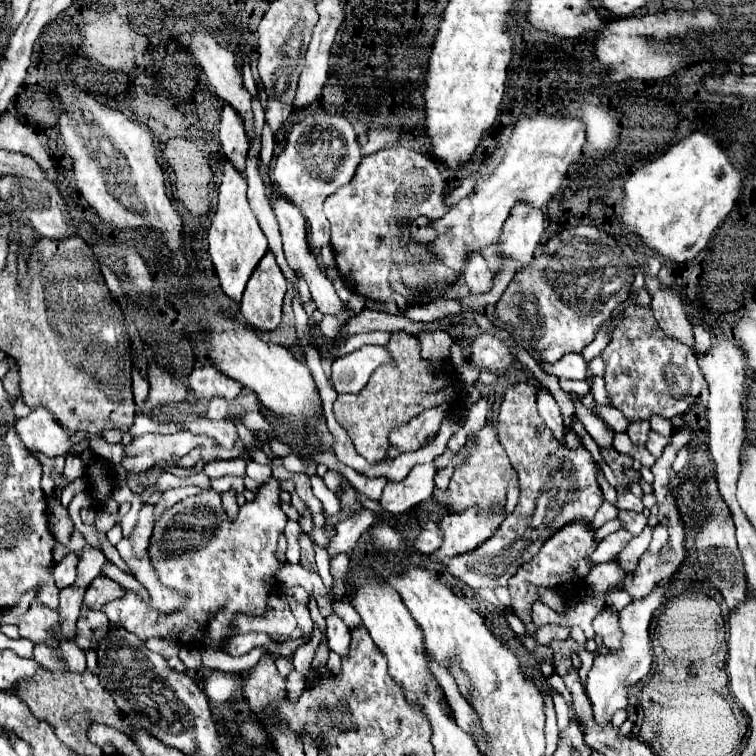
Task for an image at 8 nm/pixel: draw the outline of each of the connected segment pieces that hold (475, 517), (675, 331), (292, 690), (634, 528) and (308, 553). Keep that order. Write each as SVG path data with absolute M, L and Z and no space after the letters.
M470 508L462 514L440 516L436 520L436 526L442 532L448 532L448 542L444 542L444 546L432 558L444 560L448 556L474 550L478 544L482 544L496 532L502 520L504 520L504 510L488 518L488 512L478 512L478 508Z
M646 274L646 290L652 298L650 306L654 310L654 318L658 320L660 328L668 336L676 336L676 340L684 340L684 344L694 348L692 328L686 312L682 310L682 300L678 292L664 286L658 276L650 276L650 274Z
M292 670L292 672L288 674L288 698L290 698L292 702L296 702L296 700L300 698L300 694L302 694L304 686L306 686L304 676L298 674L296 670Z
M628 512L628 516L622 516L622 514L620 514L620 520L622 520L624 524L628 524L628 530L630 530L634 536L638 536L638 534L644 530L644 526L646 526L646 516L644 516L644 514Z
M300 536L300 548L302 548L302 566L306 570L312 570L312 572L318 572L316 570L316 564L314 564L314 548L312 548L312 542L308 536Z

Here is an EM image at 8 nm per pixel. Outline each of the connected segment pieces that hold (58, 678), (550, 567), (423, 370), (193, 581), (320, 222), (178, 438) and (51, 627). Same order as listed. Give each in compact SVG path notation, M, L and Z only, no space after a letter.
M46 670L46 676L38 676L34 684L22 684L16 692L26 706L32 710L32 714L38 720L46 720L56 736L68 746L68 730L74 730L74 734L84 734L90 726L90 722L104 722L108 726L114 726L122 730L122 716L116 710L116 704L108 690L102 688L100 680L86 672L50 672Z
M588 522L566 524L550 540L544 542L544 546L538 550L538 554L530 562L526 562L526 564L522 564L522 568L518 568L518 572L512 576L512 580L508 584L508 590L512 594L512 610L526 624L528 634L532 634L536 630L536 626L530 622L532 602L538 600L536 588L538 586L542 586L542 588L560 588L556 584L562 584L562 582L574 582L576 586L582 586L584 576L588 574L588 570L592 566L588 562L588 554L594 548L596 548L594 532L588 530Z
M392 332L386 350L390 352L392 362L378 366L372 372L368 384L358 394L338 394L334 402L336 420L346 428L356 446L356 452L364 456L368 464L384 460L386 452L390 450L390 432L416 418L420 412L444 406L446 402L450 402L454 410L462 410L466 394L462 380L450 372L448 364L422 358L420 340L416 336L406 332Z
M274 476L258 486L258 492L254 492L254 500L240 506L236 520L230 520L224 512L224 508L192 508L192 500L180 500L172 508L164 510L160 520L154 526L154 532L150 536L148 546L148 558L158 574L158 580L176 590L186 598L186 606L178 608L174 612L158 612L152 606L152 598L142 598L140 592L122 588L124 594L120 598L114 598L104 604L102 612L108 616L110 624L122 626L134 634L138 634L142 640L150 638L168 638L182 646L196 644L200 648L224 648L226 640L236 636L234 618L238 614L246 616L264 616L268 612L268 598L274 594L280 584L276 584L276 574L284 566L284 562L278 560L278 538L284 534L288 518L282 510L280 500L280 480Z
M320 104L304 108L302 116L292 124L282 152L272 160L272 180L282 198L286 196L306 218L308 244L312 248L330 244L330 222L324 216L322 204L326 196L352 180L362 158L362 146L350 120L340 114L330 114Z
M176 432L170 436L164 434L142 434L134 436L132 442L128 444L128 456L134 456L130 460L124 460L122 466L132 472L142 472L148 466L154 466L160 460L170 460L172 456L186 456L194 446L204 448L204 462L210 460L228 460L236 458L238 452L244 448L242 442L236 442L236 448L232 452L226 452L224 448L218 446L218 442L210 436L194 436L190 432Z
M38 598L32 600L28 612L20 618L18 630L22 638L32 640L34 644L46 644L58 648L58 640L52 640L52 632L58 628L58 612L42 604Z

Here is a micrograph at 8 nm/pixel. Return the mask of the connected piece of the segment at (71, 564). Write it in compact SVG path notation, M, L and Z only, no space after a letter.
M70 552L70 554L64 556L62 562L58 562L58 564L54 566L52 576L54 576L58 588L66 588L66 586L74 584L74 578L76 578L76 564L78 564L78 558L76 558L74 552Z

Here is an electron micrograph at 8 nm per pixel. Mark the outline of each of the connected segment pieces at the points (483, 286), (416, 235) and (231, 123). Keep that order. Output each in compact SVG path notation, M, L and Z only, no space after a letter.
M470 252L470 256L466 258L466 268L464 268L464 280L470 288L470 292L480 294L490 290L492 286L492 276L486 268L486 262L482 258L482 254L478 252Z
M424 216L412 221L412 239L415 242L429 242L438 238L436 230L431 227L431 222Z
M224 102L222 120L220 120L220 144L222 144L224 154L230 156L230 160L234 160L234 164L244 168L246 152L248 152L246 130L244 130L240 114L226 102Z

